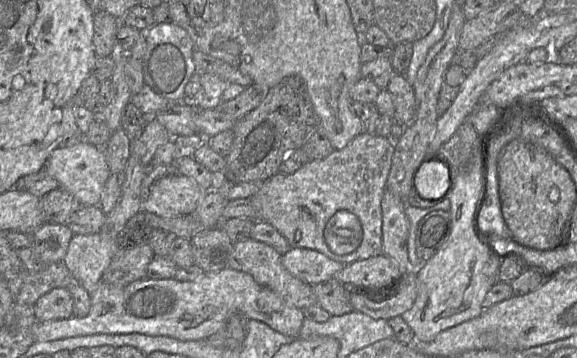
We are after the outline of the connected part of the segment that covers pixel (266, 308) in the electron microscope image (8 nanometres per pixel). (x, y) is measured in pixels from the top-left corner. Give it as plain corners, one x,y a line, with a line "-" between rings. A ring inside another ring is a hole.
231,267
205,273
193,281
144,278
124,288
100,281
89,296
91,307
86,317
36,321
32,326
35,342
95,334
129,333
200,340
217,333
233,315
261,321
283,335
298,337
305,319
302,310
287,304
270,289
258,284
250,274

